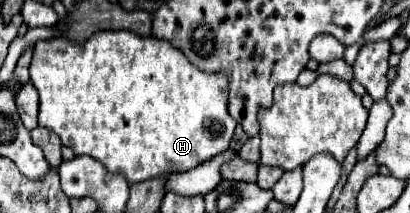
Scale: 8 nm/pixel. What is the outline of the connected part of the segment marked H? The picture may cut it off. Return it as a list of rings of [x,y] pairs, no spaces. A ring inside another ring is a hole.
[[[110,31],[110,33],[94,33],[90,37],[90,41],[80,43],[80,45],[76,45],[68,39],[58,39],[58,37],[38,41],[34,45],[34,57],[30,63],[30,81],[40,93],[38,123],[42,127],[48,127],[50,131],[54,131],[58,137],[62,133],[62,145],[68,145],[76,155],[88,155],[88,157],[100,161],[110,173],[124,175],[128,183],[138,183],[138,181],[146,181],[150,177],[160,177],[162,173],[188,171],[194,165],[198,165],[198,163],[218,155],[220,151],[224,151],[228,147],[232,135],[234,135],[234,129],[236,129],[236,121],[228,113],[228,79],[226,79],[226,75],[224,73],[206,73],[206,71],[198,69],[180,53],[180,49],[174,49],[168,41],[162,41],[156,37],[140,37],[136,33],[126,33],[126,31],[114,33],[114,31]]]

